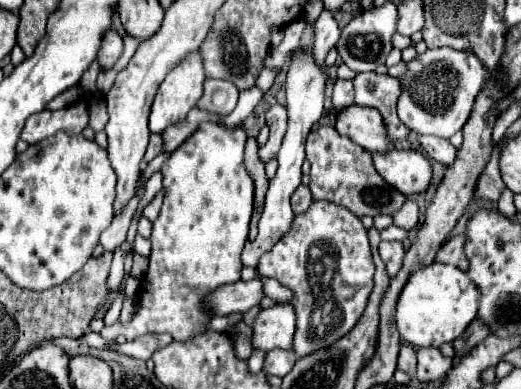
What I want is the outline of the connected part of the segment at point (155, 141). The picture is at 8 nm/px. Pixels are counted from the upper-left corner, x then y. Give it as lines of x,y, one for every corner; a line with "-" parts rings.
150,134
149,144
143,160
140,164
141,170
145,170
148,163
151,162
157,155
162,153
163,139
160,134

